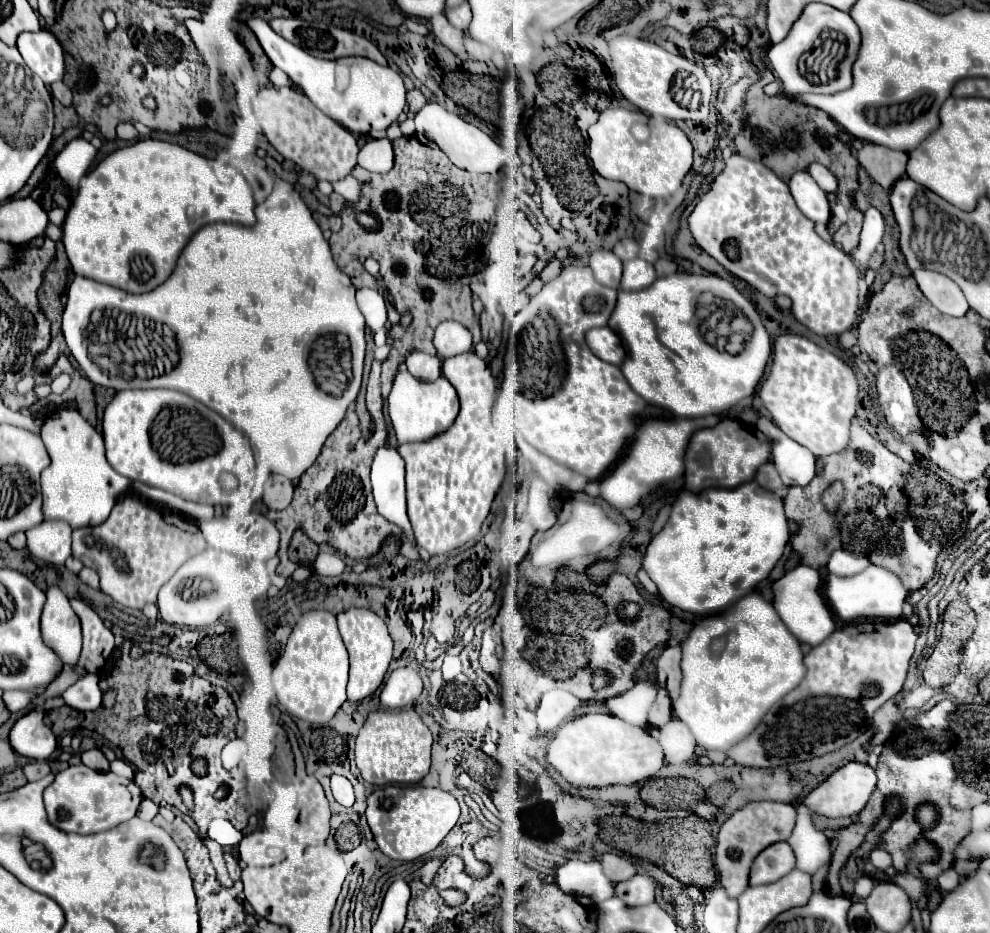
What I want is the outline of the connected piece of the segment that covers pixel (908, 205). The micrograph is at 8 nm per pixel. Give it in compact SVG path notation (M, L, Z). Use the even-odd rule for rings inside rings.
M904 176L894 184L892 194L890 194L892 212L894 212L894 218L896 218L898 226L900 226L900 250L902 250L902 254L906 258L906 264L908 264L908 268L912 272L916 268L920 268L920 260L916 260L916 252L912 252L912 248L910 248L910 234L914 232L914 226L912 226L912 200L920 190L926 190L926 188L922 188L920 184L916 184L908 176Z

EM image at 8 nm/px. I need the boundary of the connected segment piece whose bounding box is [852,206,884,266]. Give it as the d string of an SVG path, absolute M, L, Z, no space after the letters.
M870 206L864 212L864 226L862 226L862 234L860 234L860 244L854 250L852 258L862 264L868 266L868 260L872 256L872 252L878 248L878 244L882 242L884 236L884 218L880 214L874 214L874 206Z

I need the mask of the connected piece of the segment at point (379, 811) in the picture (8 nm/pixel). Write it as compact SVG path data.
M384 786L368 796L366 818L378 848L392 860L410 862L432 852L454 828L460 806L454 796L440 788L424 786Z

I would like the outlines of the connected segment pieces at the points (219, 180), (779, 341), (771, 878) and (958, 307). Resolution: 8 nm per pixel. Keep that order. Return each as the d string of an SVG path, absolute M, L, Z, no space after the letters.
M148 138L108 154L80 180L72 206L66 212L62 242L76 276L104 282L132 294L144 294L170 276L190 236L212 222L236 222L244 226L256 222L254 198L244 176L214 158L204 158L172 142Z
M782 334L774 340L774 358L772 358L772 368L770 376L764 380L760 386L760 400L764 408L770 412L772 422L792 440L808 448L816 458L828 456L842 452L848 446L848 432L850 432L850 420L856 414L858 406L858 378L854 370L836 354L830 350L814 344L812 340L798 336L798 334Z
M776 842L762 850L752 864L750 886L770 884L796 868L796 858L788 842Z
M916 270L914 278L918 282L918 288L922 294L942 312L954 318L960 318L968 312L968 302L962 294L962 290L956 286L954 280L950 280L944 274L932 272L932 270Z

